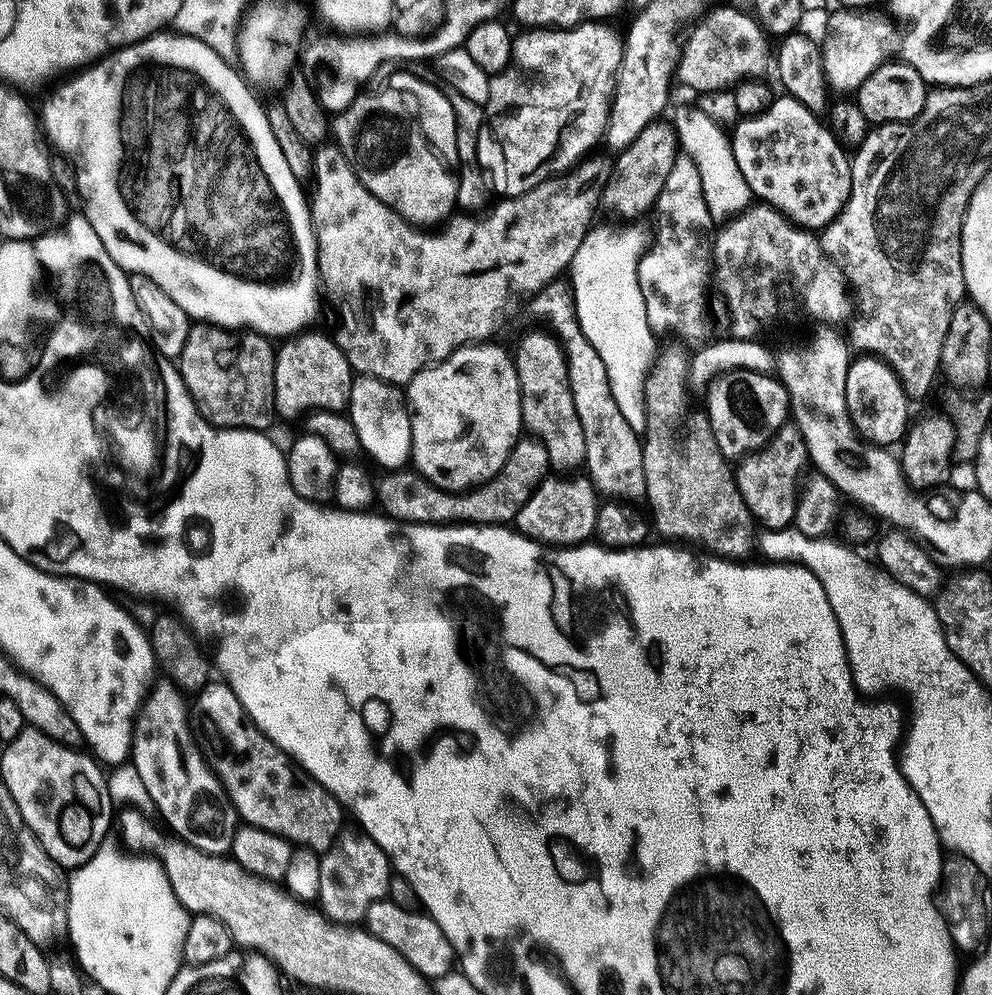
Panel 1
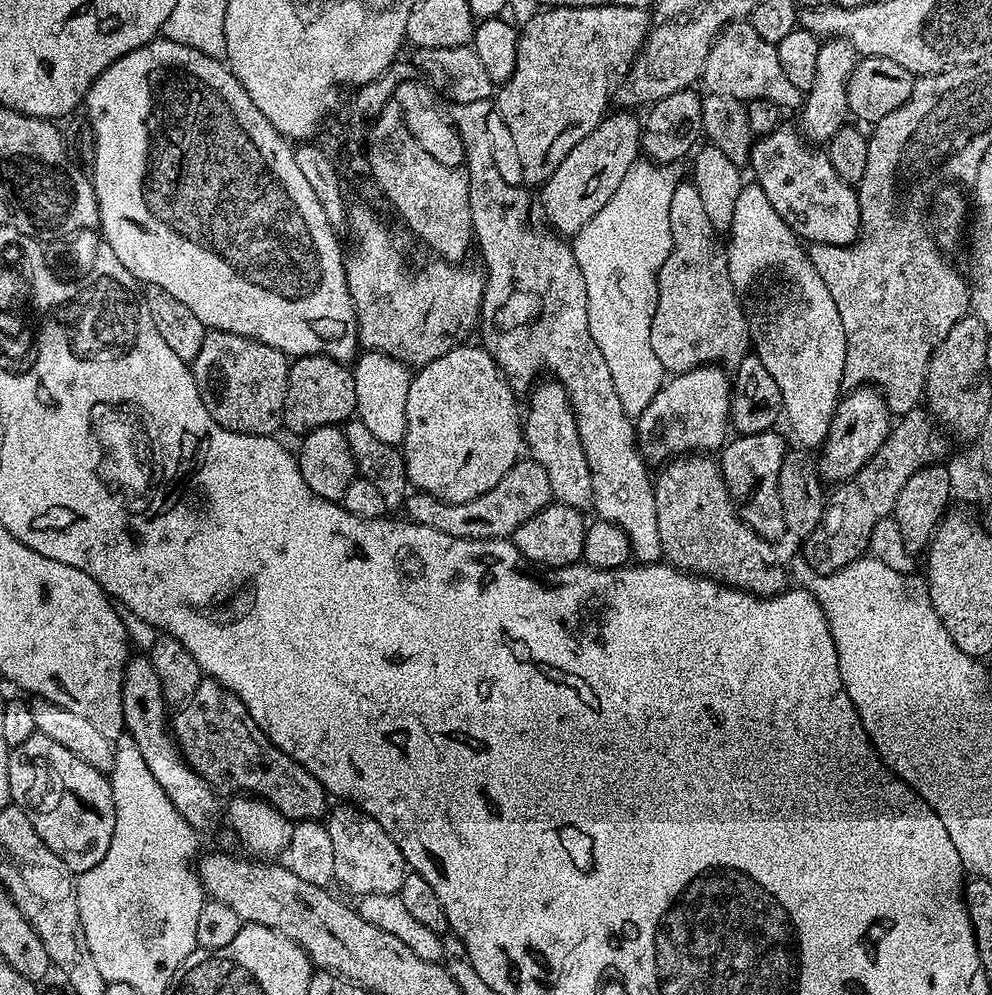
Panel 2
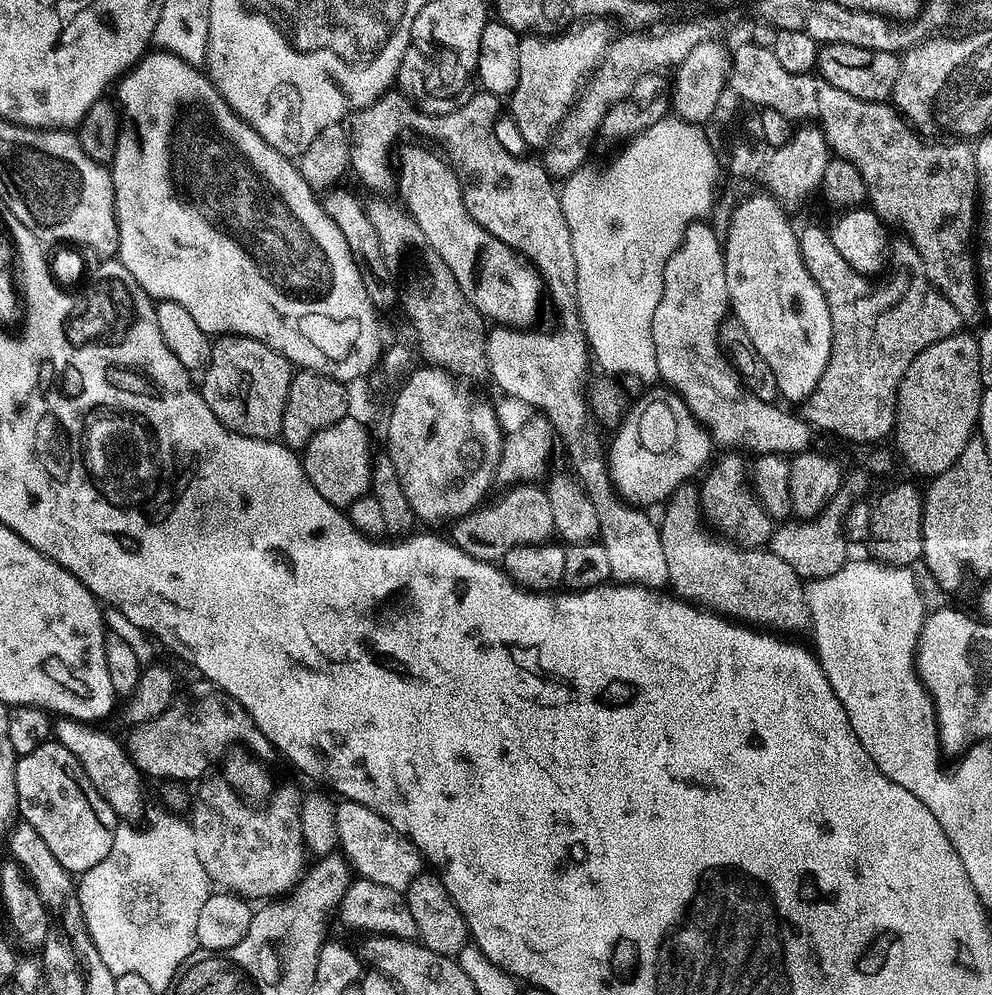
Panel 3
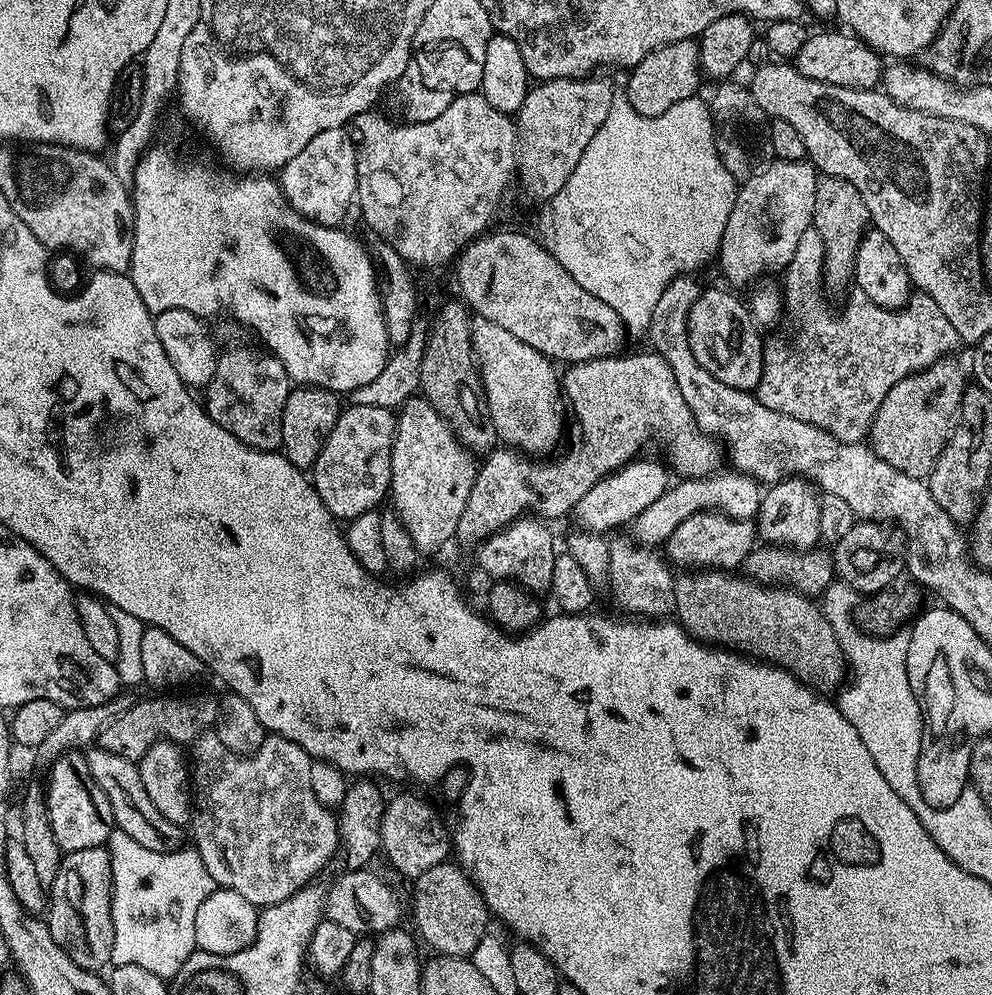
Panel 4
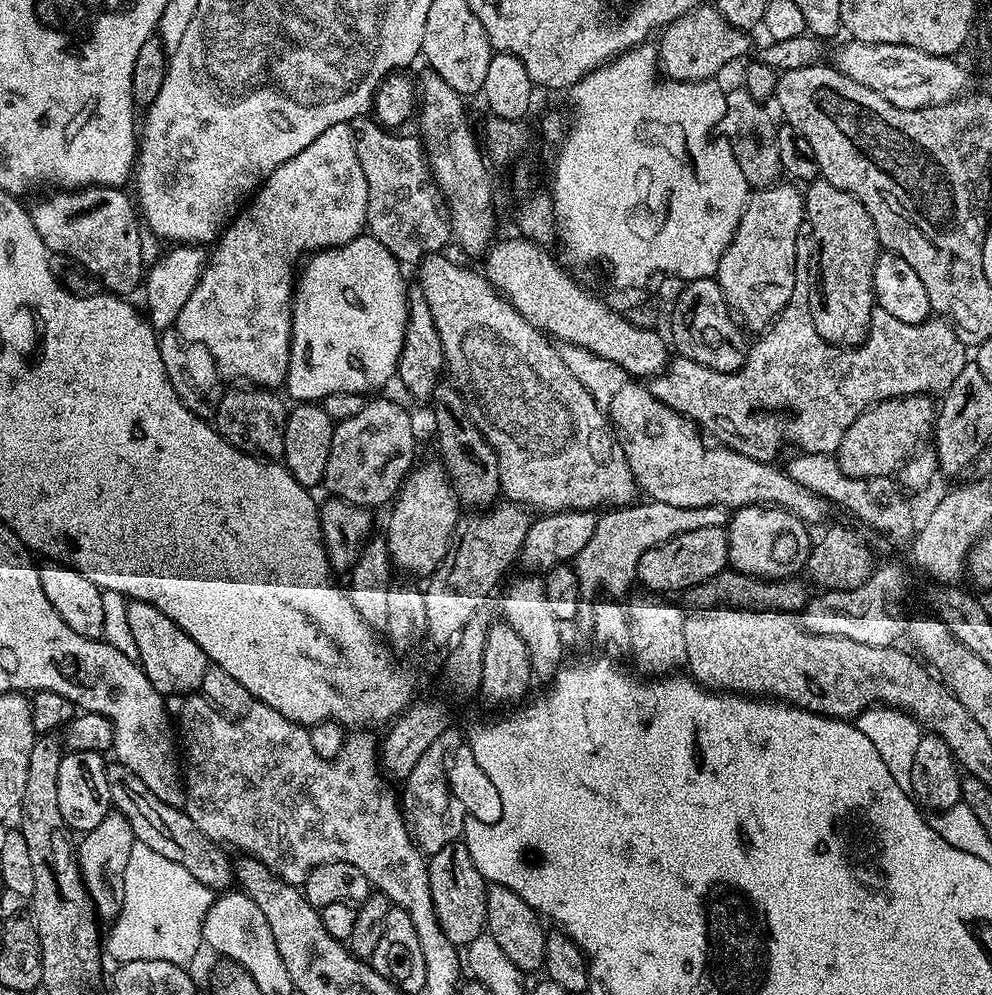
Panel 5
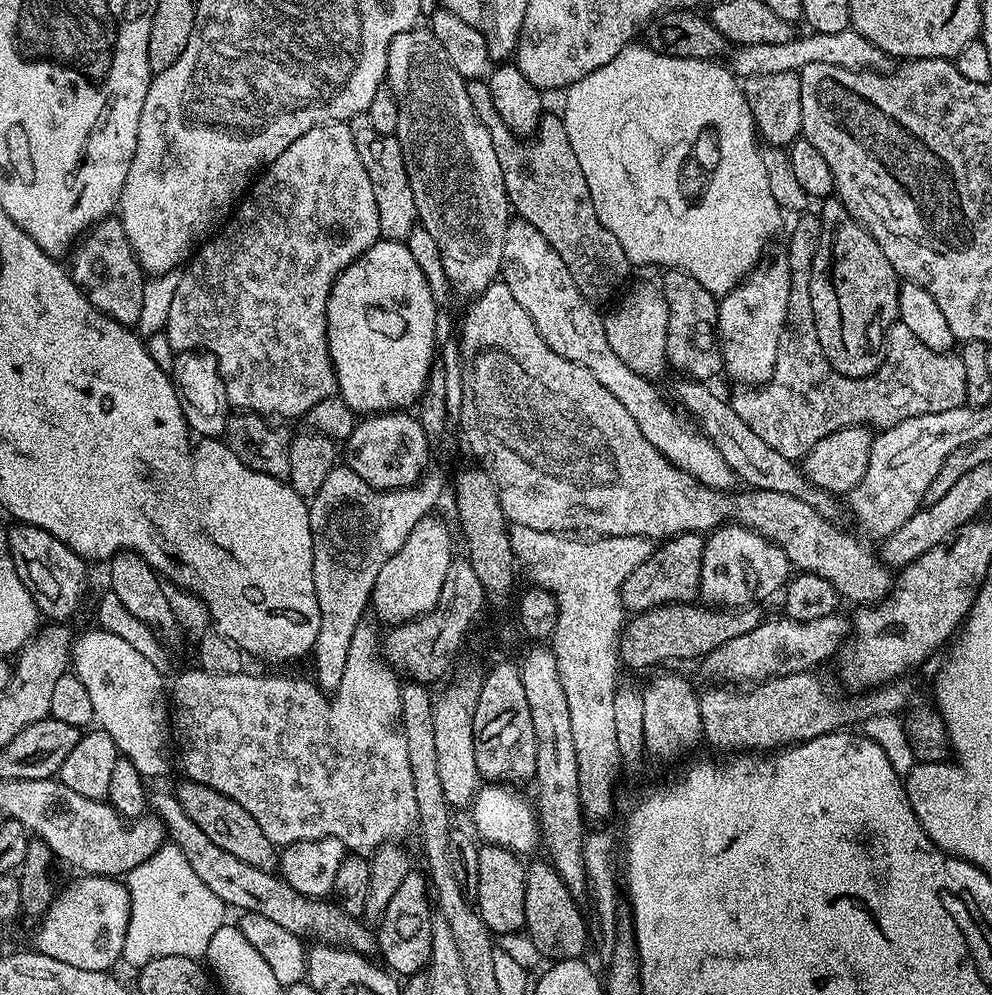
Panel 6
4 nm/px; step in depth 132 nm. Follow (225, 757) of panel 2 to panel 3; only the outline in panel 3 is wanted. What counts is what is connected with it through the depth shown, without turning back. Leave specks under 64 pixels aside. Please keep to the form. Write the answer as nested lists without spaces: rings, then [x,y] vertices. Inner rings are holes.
[[[200,682],[185,700],[180,699],[173,699],[172,705],[162,710],[158,718],[135,725],[126,739],[128,757],[145,777],[157,776],[160,780],[171,777],[176,780],[174,782],[196,782],[209,771],[207,768],[216,759],[217,763],[233,746],[244,745],[261,758],[273,751],[272,743],[252,723],[248,711],[215,684]]]

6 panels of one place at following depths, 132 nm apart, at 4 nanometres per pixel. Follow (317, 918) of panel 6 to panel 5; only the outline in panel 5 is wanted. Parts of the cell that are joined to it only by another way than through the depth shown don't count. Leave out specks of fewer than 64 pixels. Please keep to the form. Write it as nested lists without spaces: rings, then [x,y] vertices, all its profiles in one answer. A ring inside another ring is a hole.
[[[122,763],[108,764],[108,785],[115,811],[127,818],[139,843],[150,846],[150,850],[158,850],[162,858],[170,858],[170,862],[178,862],[178,866],[186,866],[186,870],[190,870],[190,874],[194,874],[194,878],[198,878],[198,882],[207,888],[228,890],[233,887],[233,861],[228,861],[227,854],[223,852],[225,849],[217,841],[202,834],[202,830],[194,826],[187,812],[166,806],[166,802],[162,802],[162,798],[158,798],[158,794],[154,794],[150,786],[138,778],[138,774]]]

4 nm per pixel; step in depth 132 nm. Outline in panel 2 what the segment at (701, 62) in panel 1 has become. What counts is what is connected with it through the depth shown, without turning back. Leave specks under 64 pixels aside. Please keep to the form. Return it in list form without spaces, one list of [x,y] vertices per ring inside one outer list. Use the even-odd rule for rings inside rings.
[[[749,22],[731,23],[713,42],[702,77],[702,84],[714,96],[729,96],[735,100],[769,100],[782,110],[799,109],[802,94],[782,71],[776,45],[763,41]]]

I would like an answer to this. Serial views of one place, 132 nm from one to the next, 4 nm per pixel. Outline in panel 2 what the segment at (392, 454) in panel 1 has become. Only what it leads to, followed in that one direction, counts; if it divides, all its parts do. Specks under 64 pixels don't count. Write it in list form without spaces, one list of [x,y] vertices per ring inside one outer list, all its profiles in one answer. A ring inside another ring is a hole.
[[[364,350],[355,357],[352,377],[356,395],[355,415],[379,441],[393,446],[403,445],[406,434],[406,398],[410,394],[413,377],[409,365],[381,352]]]

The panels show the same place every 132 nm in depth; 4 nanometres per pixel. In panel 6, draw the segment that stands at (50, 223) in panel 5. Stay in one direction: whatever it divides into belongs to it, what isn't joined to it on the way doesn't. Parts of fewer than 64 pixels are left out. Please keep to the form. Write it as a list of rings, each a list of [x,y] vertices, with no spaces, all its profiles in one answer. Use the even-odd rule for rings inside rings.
[[[109,218],[93,224],[83,236],[79,237],[78,243],[71,249],[71,260],[70,275],[72,280],[79,286],[80,291],[84,293],[93,308],[106,313],[107,316],[114,318],[120,324],[136,326],[136,323],[144,316],[144,279],[146,279],[146,273],[141,268],[130,242],[126,238],[126,230],[120,219]]]

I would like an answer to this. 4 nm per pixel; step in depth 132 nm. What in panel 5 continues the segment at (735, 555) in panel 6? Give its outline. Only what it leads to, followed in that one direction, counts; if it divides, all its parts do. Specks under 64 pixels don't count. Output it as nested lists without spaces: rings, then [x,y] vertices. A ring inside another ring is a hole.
[[[751,504],[748,508],[737,508],[731,513],[726,525],[728,534],[728,562],[735,571],[747,576],[758,576],[770,580],[795,577],[805,571],[808,555],[812,553],[813,537],[808,537],[809,525],[784,508]]]

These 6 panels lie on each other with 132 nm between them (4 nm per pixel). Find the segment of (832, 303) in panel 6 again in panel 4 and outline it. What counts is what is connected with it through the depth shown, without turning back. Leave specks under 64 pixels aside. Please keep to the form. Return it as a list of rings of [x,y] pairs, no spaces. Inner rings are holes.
[[[821,175],[817,179],[814,190],[812,227],[818,230],[824,243],[823,287],[829,293],[831,293],[830,291],[840,292],[847,284],[853,283],[858,246],[869,224],[866,202],[862,202],[862,194],[858,194],[858,190],[854,190],[854,186],[850,182],[837,176]]]

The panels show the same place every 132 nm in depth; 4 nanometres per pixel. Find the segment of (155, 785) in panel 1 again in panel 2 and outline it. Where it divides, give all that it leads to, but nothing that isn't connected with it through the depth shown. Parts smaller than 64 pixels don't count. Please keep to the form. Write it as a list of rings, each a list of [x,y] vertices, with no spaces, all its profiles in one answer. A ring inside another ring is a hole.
[[[133,655],[124,667],[122,714],[124,715],[124,727],[131,743],[135,744],[138,750],[142,750],[142,758],[146,758],[146,766],[150,766],[150,774],[154,774],[154,778],[158,778],[158,786],[162,786],[162,790],[166,790],[166,798],[170,798],[170,802],[174,802],[174,810],[178,810],[178,814],[182,814],[182,818],[186,818],[186,822],[190,822],[190,826],[198,834],[204,834],[211,828],[216,828],[222,824],[222,800],[220,804],[219,798],[216,797],[219,796],[217,789],[213,788],[211,784],[207,784],[185,762],[184,753],[181,752],[180,745],[176,743],[172,735],[170,709],[164,702],[164,691],[162,690],[162,682],[158,678],[158,670],[154,670],[151,659],[147,655]]]

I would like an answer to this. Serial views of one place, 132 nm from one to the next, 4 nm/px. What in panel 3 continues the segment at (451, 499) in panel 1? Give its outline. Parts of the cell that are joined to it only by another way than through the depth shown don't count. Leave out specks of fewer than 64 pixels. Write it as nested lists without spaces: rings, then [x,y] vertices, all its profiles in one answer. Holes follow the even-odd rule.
[[[520,483],[500,493],[501,496],[493,504],[485,503],[473,512],[467,512],[451,525],[452,543],[459,544],[460,549],[479,560],[500,562],[503,561],[506,550],[514,550],[514,546],[546,544],[554,536],[550,498],[543,487],[535,483]]]

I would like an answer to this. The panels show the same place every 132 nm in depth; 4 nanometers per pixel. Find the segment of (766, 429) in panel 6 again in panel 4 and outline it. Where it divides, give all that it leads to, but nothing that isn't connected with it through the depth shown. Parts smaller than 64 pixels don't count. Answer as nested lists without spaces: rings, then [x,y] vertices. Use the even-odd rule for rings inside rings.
[[[807,228],[803,232],[802,239],[794,250],[794,258],[790,258],[782,276],[785,293],[800,288],[800,296],[792,300],[793,310],[800,312],[800,333],[796,336],[796,348],[771,343],[765,347],[762,378],[754,389],[754,395],[762,402],[762,406],[778,410],[778,414],[790,414],[792,421],[810,422],[834,434],[834,438],[842,442],[861,443],[871,433],[872,419],[876,417],[878,406],[882,406],[882,398],[890,394],[892,387],[902,382],[902,378],[930,367],[934,362],[952,354],[956,347],[961,347],[958,330],[954,330],[946,314],[938,310],[938,302],[923,294],[909,296],[907,304],[898,309],[883,308],[863,298],[846,301],[841,312],[828,308],[822,291],[824,243],[816,228]]]

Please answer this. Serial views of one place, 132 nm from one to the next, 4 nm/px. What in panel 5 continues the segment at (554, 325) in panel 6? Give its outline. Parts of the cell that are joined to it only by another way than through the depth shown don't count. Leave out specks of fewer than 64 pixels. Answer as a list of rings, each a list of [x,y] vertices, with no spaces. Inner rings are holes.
[[[573,344],[563,345],[560,348],[560,357],[562,362],[566,362],[566,366],[570,366],[570,374],[574,374],[574,378],[578,378],[582,386],[586,386],[586,390],[592,395],[596,405],[607,416],[609,424],[612,425],[624,449],[637,485],[643,491],[645,488],[652,500],[666,502],[670,506],[693,507],[694,509],[698,506],[722,506],[735,510],[748,508],[751,504],[763,504],[784,508],[810,526],[814,526],[814,523],[825,516],[828,504],[824,497],[806,490],[802,482],[794,482],[794,478],[790,478],[783,467],[775,468],[775,463],[756,461],[727,446],[715,448],[714,445],[707,444],[704,441],[705,433],[695,421],[689,420],[682,413],[676,412],[676,409],[657,400],[652,395],[651,387],[644,385],[643,388],[640,385],[643,383],[637,382],[629,372],[622,370],[622,366],[598,354],[587,352],[584,348],[575,348]]]

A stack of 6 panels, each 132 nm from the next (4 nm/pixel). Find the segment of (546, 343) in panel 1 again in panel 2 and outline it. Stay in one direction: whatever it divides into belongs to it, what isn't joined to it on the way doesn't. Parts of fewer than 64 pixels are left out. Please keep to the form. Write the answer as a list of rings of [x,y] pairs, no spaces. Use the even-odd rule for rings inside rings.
[[[544,378],[533,383],[526,399],[528,413],[525,411],[522,416],[522,440],[527,451],[528,448],[532,451],[529,452],[531,459],[536,460],[542,470],[546,470],[553,501],[579,510],[591,509],[590,466],[582,450],[582,438],[578,438],[578,426],[566,390],[557,380]]]

